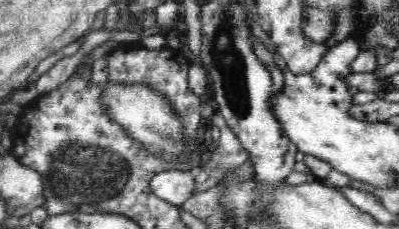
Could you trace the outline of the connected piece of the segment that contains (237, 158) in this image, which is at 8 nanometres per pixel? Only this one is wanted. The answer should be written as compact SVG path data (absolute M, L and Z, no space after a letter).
M219 112L213 116L212 124L219 127L221 136L216 151L211 153L202 171L195 175L195 190L193 190L195 193L213 188L225 176L227 170L238 169L249 162L247 151Z

